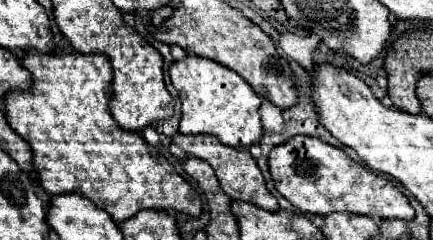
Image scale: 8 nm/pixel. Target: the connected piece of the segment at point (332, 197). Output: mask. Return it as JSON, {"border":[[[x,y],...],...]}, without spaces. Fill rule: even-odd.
{"border":[[[295,136],[285,144],[279,144],[269,154],[269,170],[275,180],[275,188],[303,214],[327,216],[333,212],[349,212],[359,216],[371,216],[377,220],[413,220],[415,210],[409,200],[397,190],[391,180],[367,170],[351,160],[343,150],[309,136]]]}

